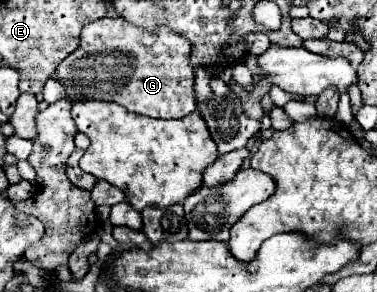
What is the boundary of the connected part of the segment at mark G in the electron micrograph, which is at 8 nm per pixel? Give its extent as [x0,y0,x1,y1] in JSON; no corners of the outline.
[54,18,196,118]

